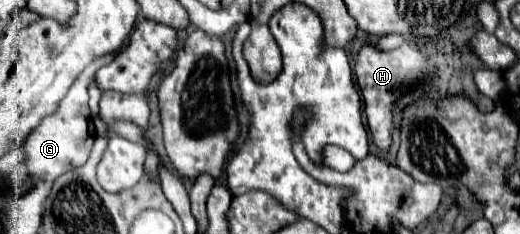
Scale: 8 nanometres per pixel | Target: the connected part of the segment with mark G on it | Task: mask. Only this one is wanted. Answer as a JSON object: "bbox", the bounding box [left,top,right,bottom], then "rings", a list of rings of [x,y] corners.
{"bbox":[24,53,114,183],"rings":[[[112,53],[102,55],[98,59],[94,59],[76,79],[76,83],[68,89],[66,97],[60,101],[58,111],[52,113],[50,117],[46,117],[40,127],[36,127],[36,131],[32,131],[32,135],[28,137],[26,145],[24,145],[24,153],[26,153],[26,173],[32,179],[44,179],[48,183],[56,181],[60,175],[64,175],[66,171],[72,171],[76,167],[82,167],[86,163],[86,159],[90,157],[90,149],[92,143],[96,139],[96,129],[92,125],[92,133],[90,133],[90,111],[88,111],[88,87],[92,83],[94,73],[102,67],[108,65],[114,59]]]}

